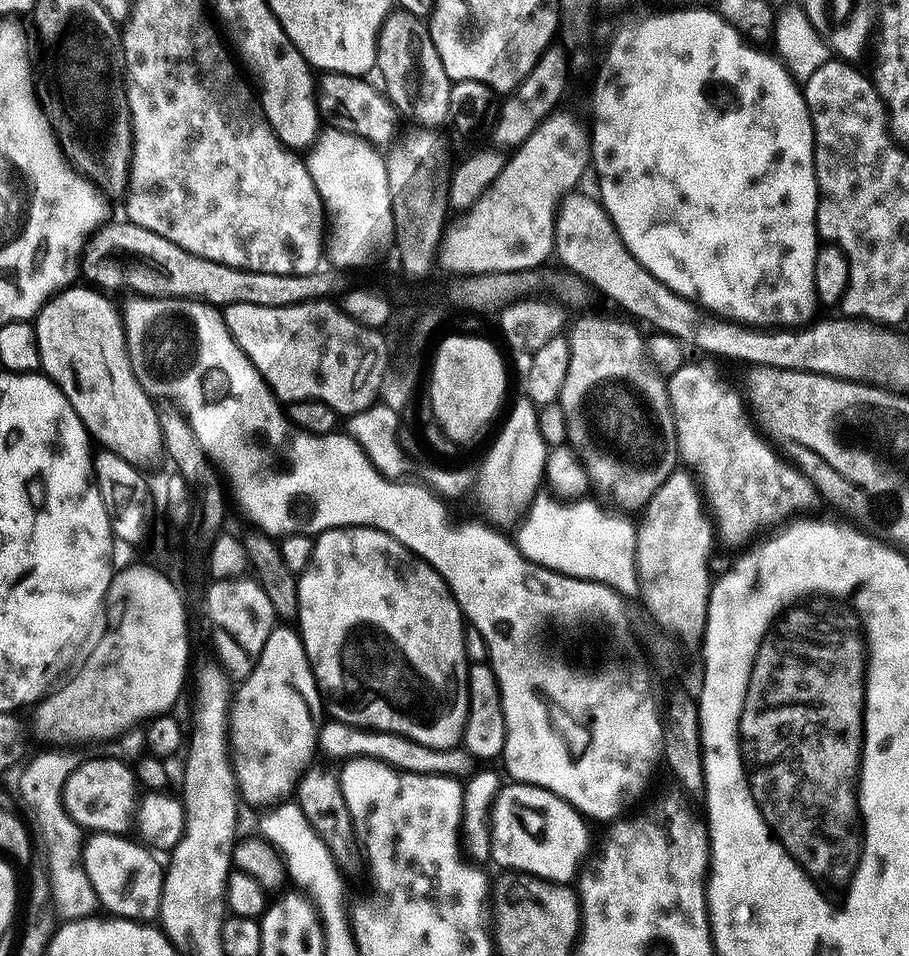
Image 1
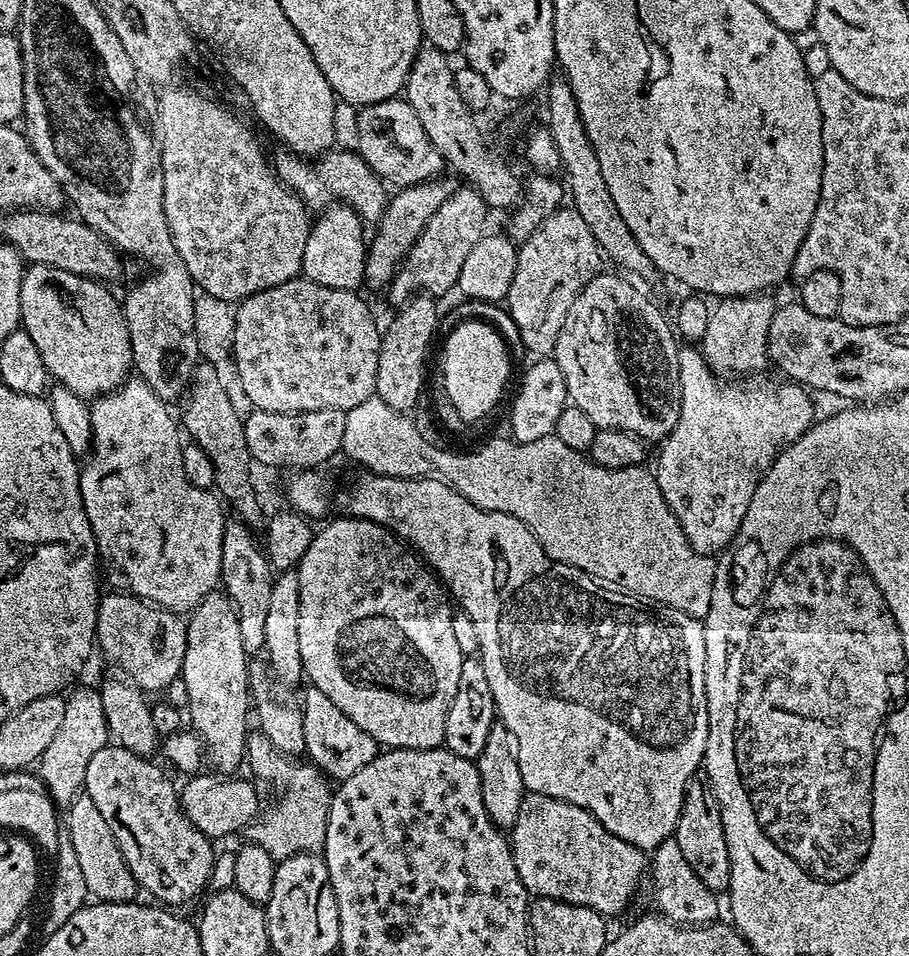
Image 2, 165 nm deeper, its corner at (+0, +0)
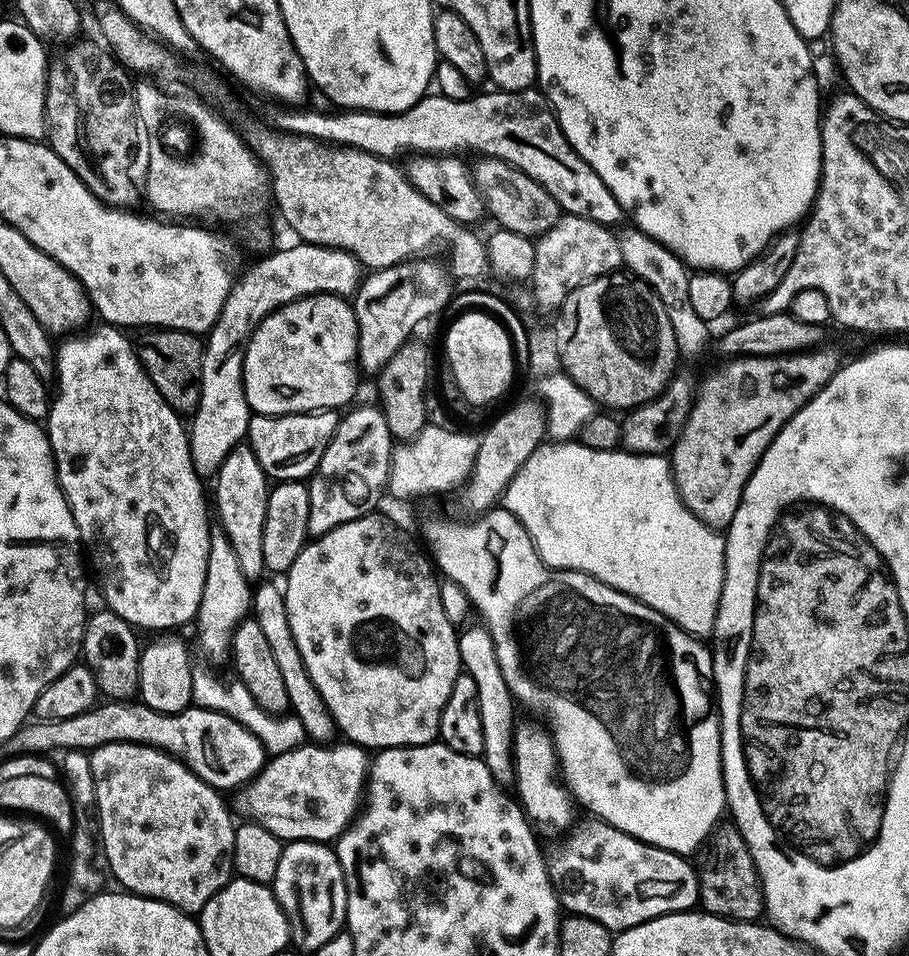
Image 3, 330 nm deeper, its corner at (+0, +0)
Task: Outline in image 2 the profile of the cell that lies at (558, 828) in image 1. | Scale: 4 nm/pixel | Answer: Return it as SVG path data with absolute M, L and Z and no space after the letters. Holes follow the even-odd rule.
M541 792L525 795L518 818L510 829L510 843L518 878L529 894L593 908L605 918L618 915L631 902L640 879L646 876L646 856L641 849L607 832L584 808Z

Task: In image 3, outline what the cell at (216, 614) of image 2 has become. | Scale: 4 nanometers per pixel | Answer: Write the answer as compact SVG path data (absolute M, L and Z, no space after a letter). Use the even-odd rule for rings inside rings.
M220 526L210 534L210 558L206 558L206 586L202 586L202 602L196 611L194 628L200 631L200 644L209 657L227 657L232 647L232 635L252 611L253 585L238 566L238 554L230 546L230 538Z

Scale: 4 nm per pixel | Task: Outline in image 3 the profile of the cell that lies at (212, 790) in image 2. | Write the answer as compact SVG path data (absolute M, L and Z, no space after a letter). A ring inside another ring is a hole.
M305 742L299 748L275 753L263 771L243 789L244 804L252 815L249 817L285 842L332 842L339 838L358 816L370 769L370 756L365 749L359 744L343 743L325 746Z

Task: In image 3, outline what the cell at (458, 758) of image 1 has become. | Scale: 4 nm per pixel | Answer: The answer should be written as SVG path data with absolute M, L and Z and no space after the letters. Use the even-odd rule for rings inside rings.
M260 582L255 585L252 593L251 615L262 626L262 635L266 637L266 643L270 645L271 652L278 666L278 671L282 674L282 679L286 685L286 695L290 702L288 707L291 715L302 722L305 737L312 742L328 742L333 739L332 735L337 735L336 723L332 720L328 708L322 702L310 674L306 670L306 662L302 662L302 654L298 654L298 642L294 642L294 634L290 630L290 618L286 614L286 602L284 601L284 590L279 583L264 584Z

